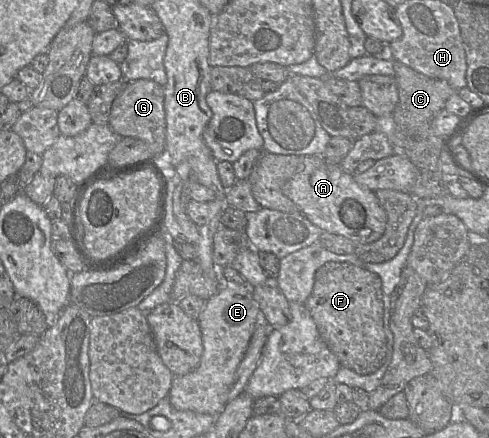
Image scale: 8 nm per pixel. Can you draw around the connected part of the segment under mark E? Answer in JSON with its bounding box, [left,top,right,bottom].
[168,281,261,414]

